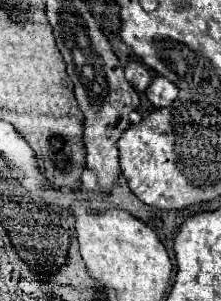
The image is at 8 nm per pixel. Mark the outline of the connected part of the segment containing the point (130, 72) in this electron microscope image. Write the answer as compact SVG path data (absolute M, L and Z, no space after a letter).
M129 61L125 67L125 79L133 85L135 91L145 93L147 87L151 85L151 75L147 71L147 67L139 61Z

